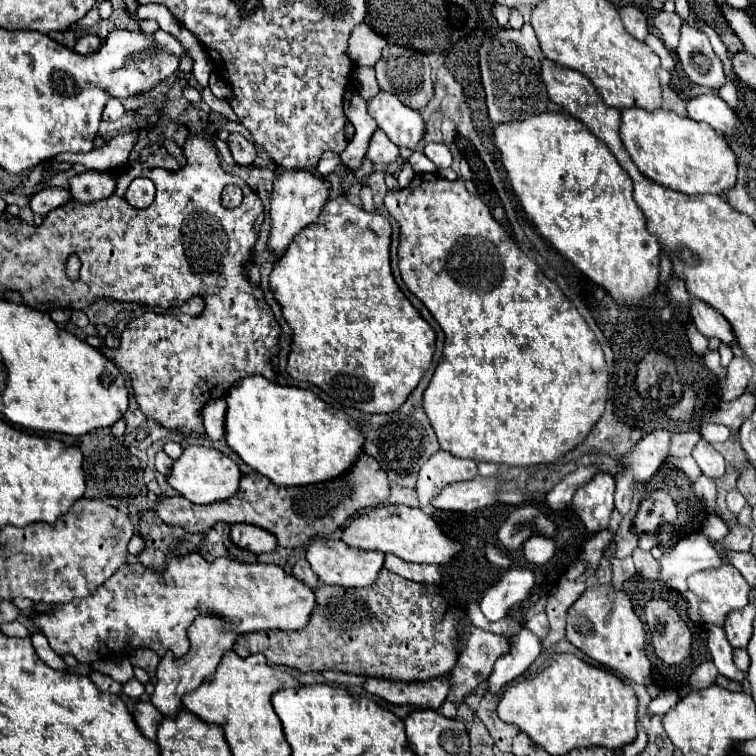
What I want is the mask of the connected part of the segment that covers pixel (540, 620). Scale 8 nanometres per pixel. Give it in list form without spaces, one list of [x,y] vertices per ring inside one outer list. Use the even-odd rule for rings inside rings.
[[[537,614],[532,619],[526,621],[524,627],[531,630],[539,638],[544,638],[548,634],[549,623],[545,614]]]

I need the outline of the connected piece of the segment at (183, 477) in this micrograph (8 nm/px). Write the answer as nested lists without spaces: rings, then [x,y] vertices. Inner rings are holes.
[[[187,446],[183,454],[173,462],[171,472],[167,476],[169,486],[177,490],[181,496],[185,496],[187,500],[191,500],[193,504],[211,504],[217,500],[231,498],[239,488],[239,480],[241,480],[241,472],[237,464],[229,456],[221,454],[219,450],[205,448],[205,446]]]

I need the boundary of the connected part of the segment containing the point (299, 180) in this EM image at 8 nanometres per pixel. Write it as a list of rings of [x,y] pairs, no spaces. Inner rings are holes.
[[[287,172],[277,174],[273,184],[273,200],[271,200],[271,240],[269,246],[277,254],[277,258],[287,250],[293,236],[307,226],[309,222],[315,222],[321,214],[321,206],[325,200],[329,200],[329,182],[319,180],[307,172]]]

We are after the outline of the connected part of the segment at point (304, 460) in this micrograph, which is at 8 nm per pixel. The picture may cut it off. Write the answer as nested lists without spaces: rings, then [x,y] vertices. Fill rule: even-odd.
[[[249,376],[229,388],[225,414],[225,440],[247,466],[267,476],[277,486],[307,486],[335,480],[347,474],[363,454],[365,434],[361,426],[343,410],[323,402],[317,394],[303,388],[279,386],[263,376]]]

